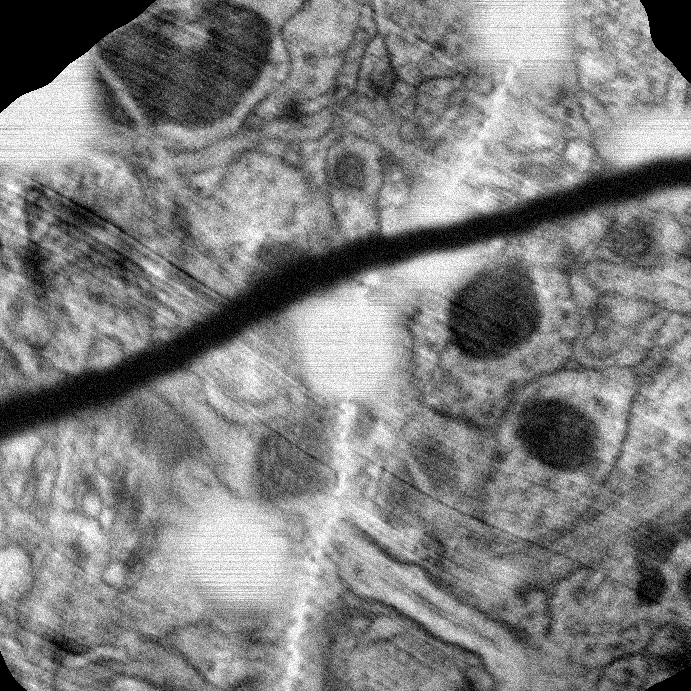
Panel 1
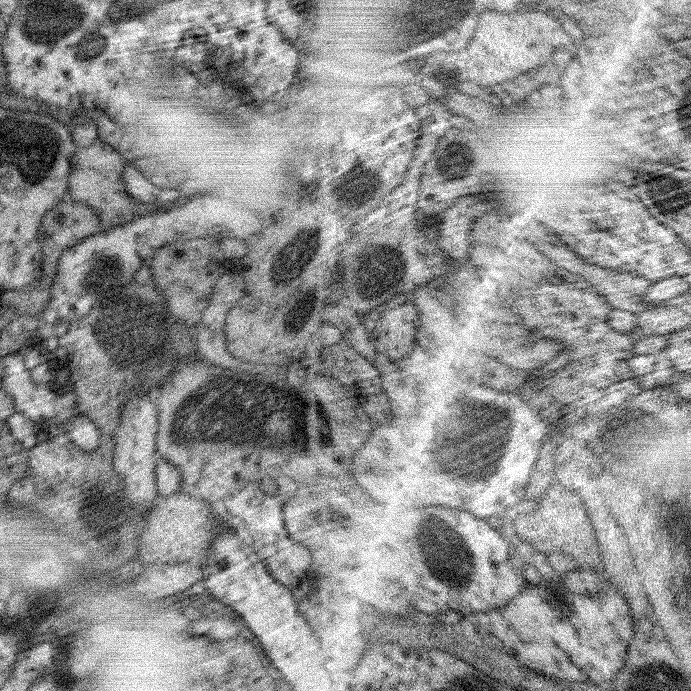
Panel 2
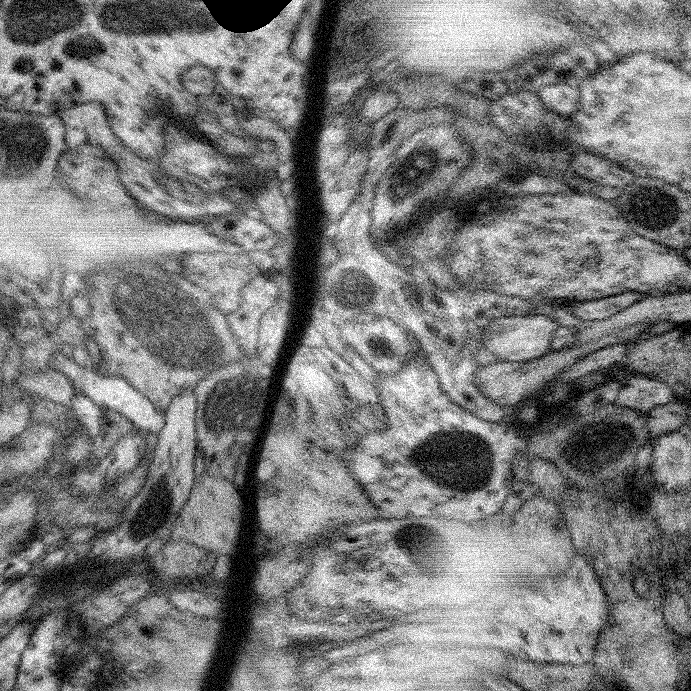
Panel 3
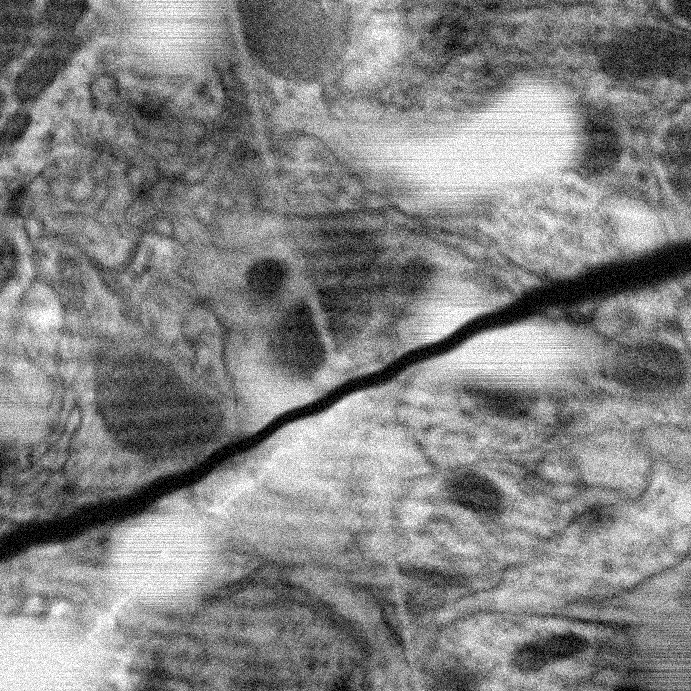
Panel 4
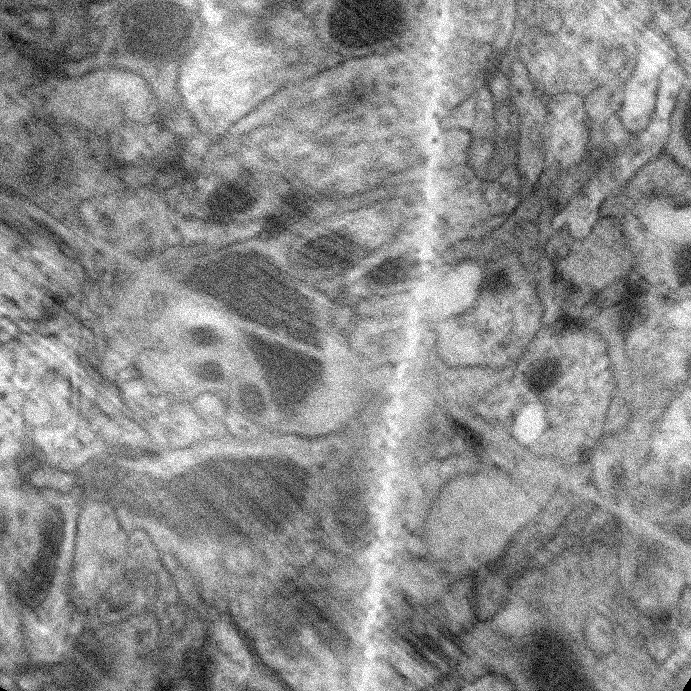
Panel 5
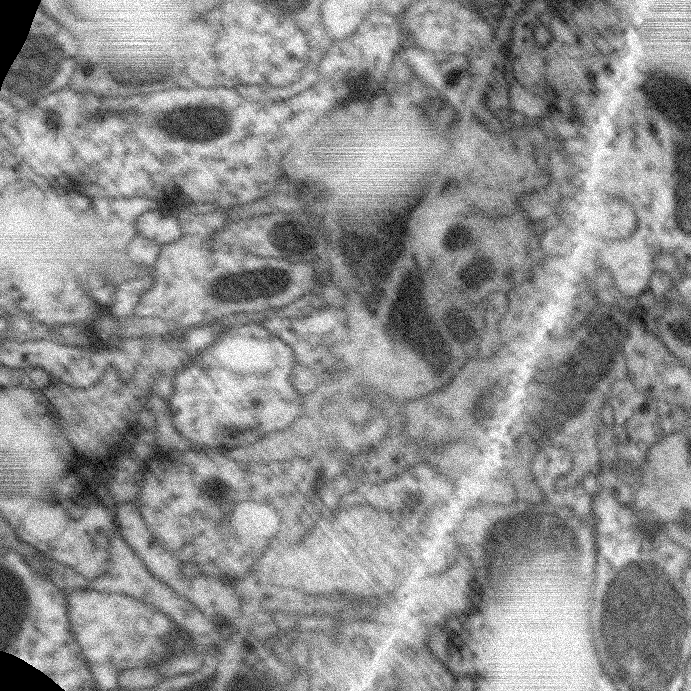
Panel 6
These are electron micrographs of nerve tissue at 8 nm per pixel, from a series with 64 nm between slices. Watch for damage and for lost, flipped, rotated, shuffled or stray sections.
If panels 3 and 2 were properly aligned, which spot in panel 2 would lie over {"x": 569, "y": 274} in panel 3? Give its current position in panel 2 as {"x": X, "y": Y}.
{"x": 617, "y": 261}

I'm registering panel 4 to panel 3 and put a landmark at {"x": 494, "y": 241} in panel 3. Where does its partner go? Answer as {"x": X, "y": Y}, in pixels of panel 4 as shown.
{"x": 514, "y": 216}

